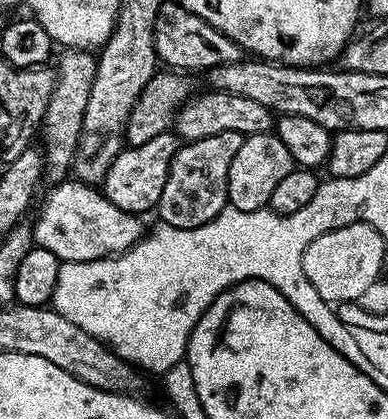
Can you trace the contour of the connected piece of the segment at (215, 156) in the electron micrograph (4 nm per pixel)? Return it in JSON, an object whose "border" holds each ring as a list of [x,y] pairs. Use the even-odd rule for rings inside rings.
{"border":[[[224,131],[221,135],[208,135],[208,139],[179,144],[176,155],[168,167],[168,179],[158,200],[157,220],[164,225],[191,229],[200,227],[214,218],[228,202],[228,167],[236,159],[244,137],[236,131]]]}

